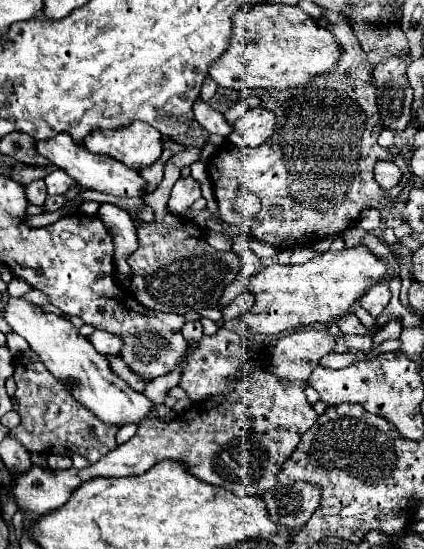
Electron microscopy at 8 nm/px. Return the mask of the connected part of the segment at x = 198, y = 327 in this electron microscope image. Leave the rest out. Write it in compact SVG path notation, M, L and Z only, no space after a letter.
M188 321L182 328L182 334L187 341L199 342L203 336L203 327L200 321Z

